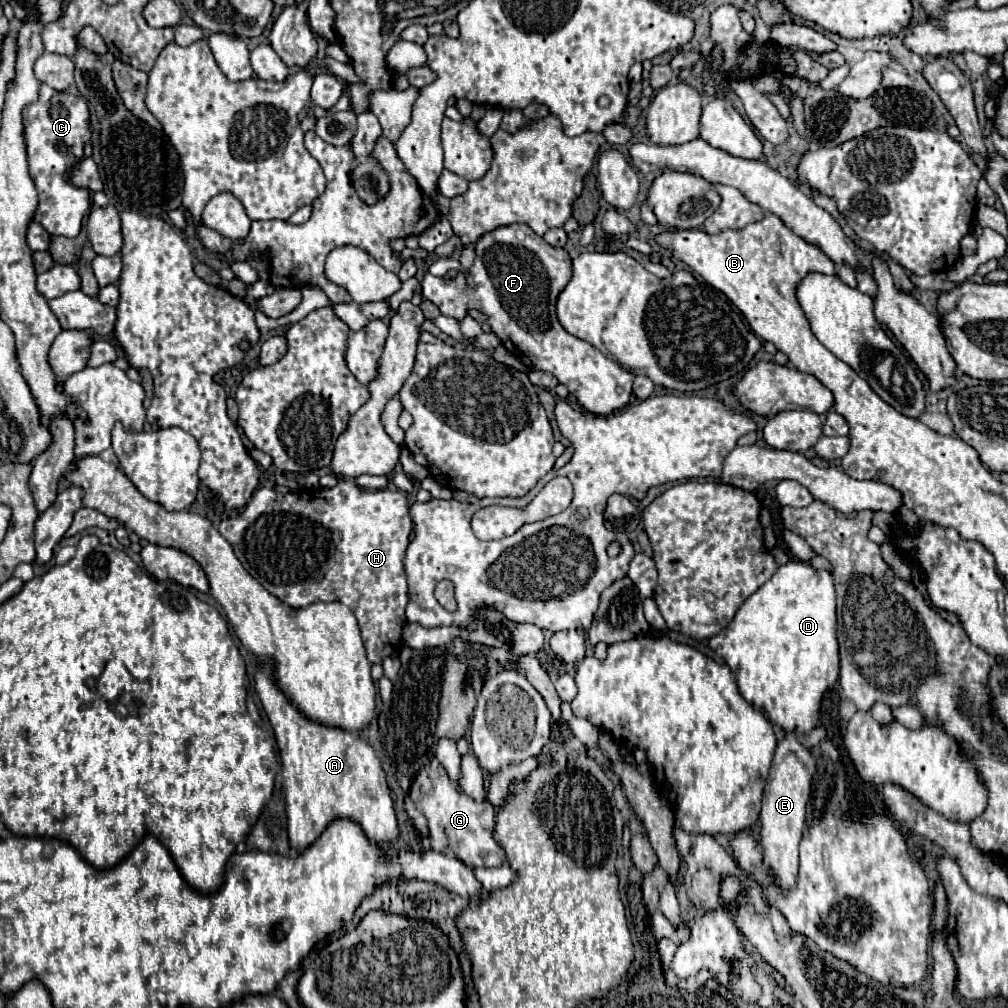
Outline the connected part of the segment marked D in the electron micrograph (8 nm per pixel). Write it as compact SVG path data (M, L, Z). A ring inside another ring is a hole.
M791 560L791 562L783 564L783 566L779 566L777 572L773 574L773 578L767 580L753 596L749 596L749 598L741 604L741 608L739 608L739 612L735 614L733 622L731 622L725 630L721 630L717 636L709 638L709 648L711 648L717 656L721 656L721 658L727 662L727 666L731 668L731 672L733 672L735 678L737 678L737 686L739 686L741 696L743 696L749 704L753 704L755 708L763 710L763 712L769 716L769 720L771 720L773 724L781 726L785 732L807 734L807 732L813 730L813 728L817 726L817 722L819 722L823 696L825 696L829 690L835 690L835 688L837 688L837 680L839 680L837 614L835 614L835 588L833 588L833 576L831 576L831 572L827 572L827 570L817 570L817 568L813 568L809 562L801 562L801 560Z

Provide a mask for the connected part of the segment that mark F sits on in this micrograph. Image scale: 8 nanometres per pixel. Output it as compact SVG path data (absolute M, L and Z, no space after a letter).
M515 222L485 232L475 242L475 260L469 270L461 270L455 278L425 274L421 294L431 300L443 316L455 318L457 322L461 322L469 310L483 312L503 346L525 366L553 374L587 412L601 416L611 414L629 404L635 376L605 358L595 346L571 336L559 324L555 304L571 280L571 272L571 256L565 248L547 244L527 224Z

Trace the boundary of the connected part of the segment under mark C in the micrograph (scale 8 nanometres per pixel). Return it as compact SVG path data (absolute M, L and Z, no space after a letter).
M41 84L39 100L23 110L29 174L39 192L39 208L35 212L35 220L51 236L75 238L81 230L85 212L91 208L91 192L69 182L71 164L83 158L83 146L91 142L89 118L91 114L83 96L57 92L47 84Z

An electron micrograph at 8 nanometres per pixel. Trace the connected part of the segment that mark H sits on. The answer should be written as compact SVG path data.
M339 478L333 488L317 488L303 492L281 494L273 488L259 488L253 492L247 508L223 520L219 532L237 552L237 558L253 574L253 578L265 586L273 596L303 608L313 602L343 602L355 614L361 638L367 648L369 662L381 662L385 648L393 644L391 636L397 628L397 642L401 638L401 626L405 624L405 606L409 602L407 578L403 568L405 548L413 532L409 518L409 504L399 490L365 490L355 480Z

